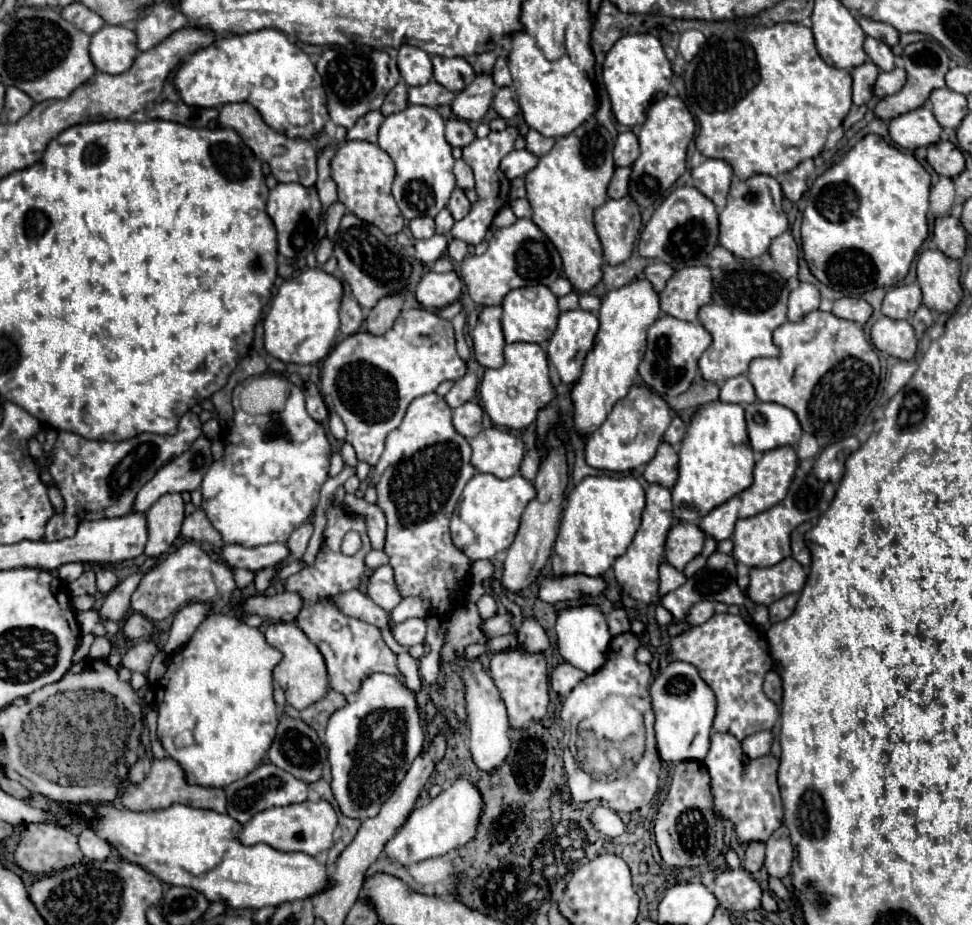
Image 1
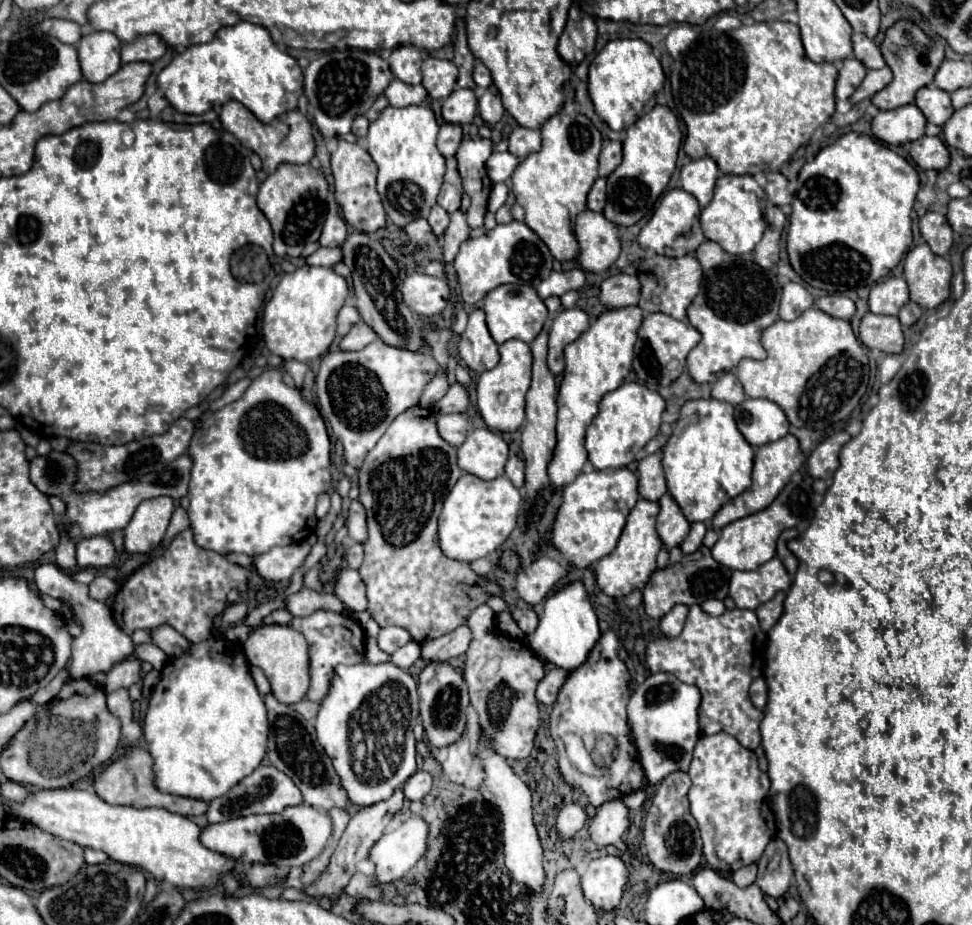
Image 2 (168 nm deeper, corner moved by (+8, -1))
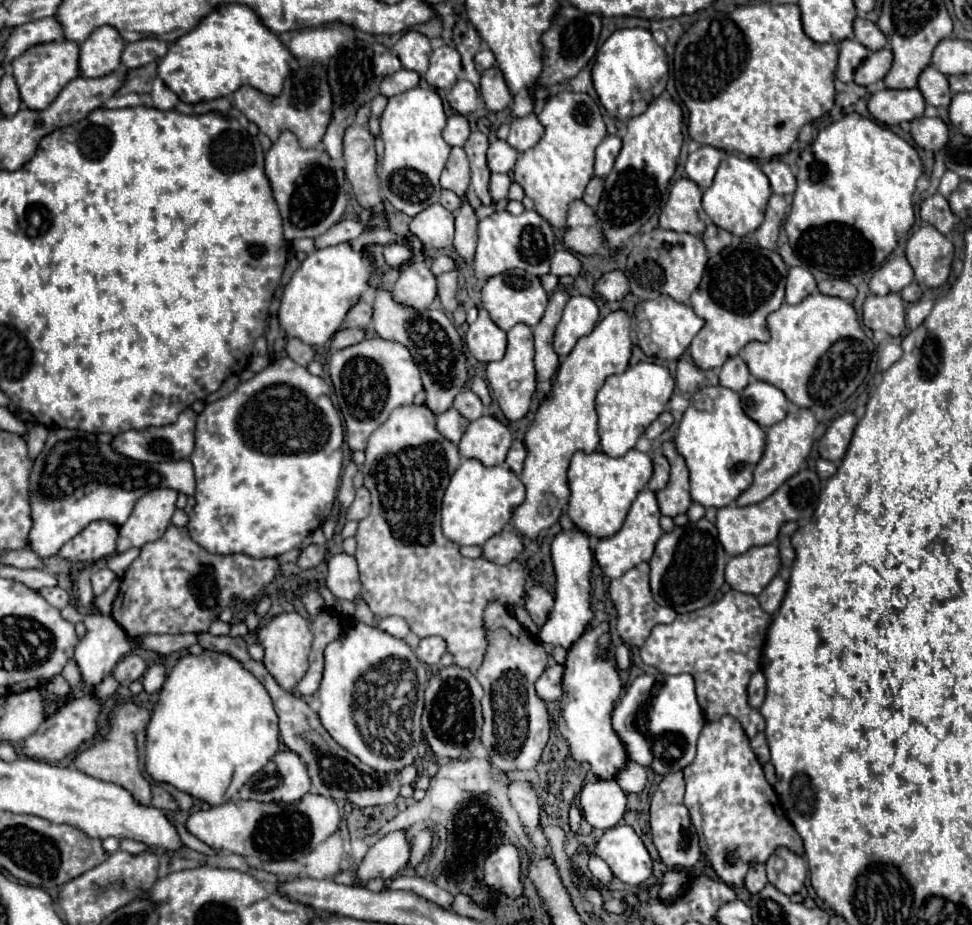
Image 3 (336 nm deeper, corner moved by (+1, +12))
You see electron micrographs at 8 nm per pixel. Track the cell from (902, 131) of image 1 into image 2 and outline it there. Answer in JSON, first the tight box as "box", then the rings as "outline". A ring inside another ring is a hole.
{"box":[872,105,926,145],"outline":[[[904,105],[892,111],[878,111],[878,115],[872,119],[872,133],[888,145],[916,141],[924,135],[924,129],[926,117],[916,105]]]}

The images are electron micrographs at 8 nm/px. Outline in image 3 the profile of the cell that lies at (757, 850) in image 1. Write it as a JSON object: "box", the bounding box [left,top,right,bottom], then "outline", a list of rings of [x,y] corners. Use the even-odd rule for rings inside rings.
{"box":[745,864,767,894],"outline":[[[755,864],[751,866],[747,878],[745,878],[745,888],[749,890],[749,894],[761,892],[767,884],[767,876],[765,876],[765,866],[763,864]]]}

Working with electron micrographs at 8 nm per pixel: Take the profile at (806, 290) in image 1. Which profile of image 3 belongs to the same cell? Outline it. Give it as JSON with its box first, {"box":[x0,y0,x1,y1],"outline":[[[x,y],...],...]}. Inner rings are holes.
{"box":[785,268,817,304],"outline":[[[791,268],[787,274],[787,292],[785,302],[799,304],[805,296],[817,292],[817,282],[813,274],[805,268]]]}

